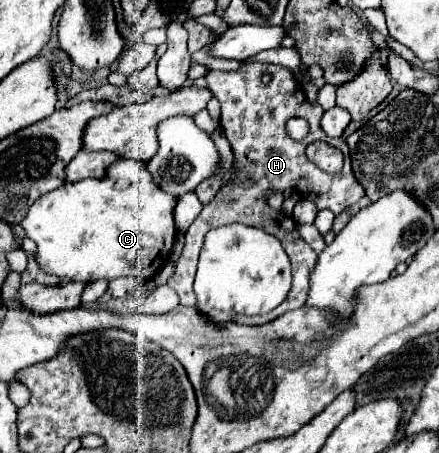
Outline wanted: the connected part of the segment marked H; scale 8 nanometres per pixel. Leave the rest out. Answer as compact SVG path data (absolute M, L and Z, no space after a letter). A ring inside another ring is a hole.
M246 63L238 71L208 71L206 81L208 89L214 93L214 97L220 101L222 107L220 125L234 151L234 171L228 183L224 183L222 189L214 195L214 199L204 205L202 213L186 231L186 243L182 255L176 261L174 275L168 279L168 285L178 293L180 305L184 307L196 307L192 281L196 273L198 253L204 243L204 235L210 229L230 223L244 223L260 227L274 235L274 209L270 209L266 201L268 191L294 189L298 193L304 193L304 197L308 197L310 201L314 201L320 211L330 209L334 215L342 213L344 209L348 209L350 205L354 205L358 199L364 197L364 187L356 183L352 171L346 139L344 137L330 139L320 129L320 117L324 115L324 109L318 103L310 103L306 99L302 83L296 81L296 77L286 67L272 63ZM264 73L272 75L272 81L268 85L260 83L260 77ZM290 117L308 119L310 133L306 139L292 141L286 135L284 125ZM314 141L326 141L328 145L344 151L344 169L338 175L328 175L306 159L304 151Z

